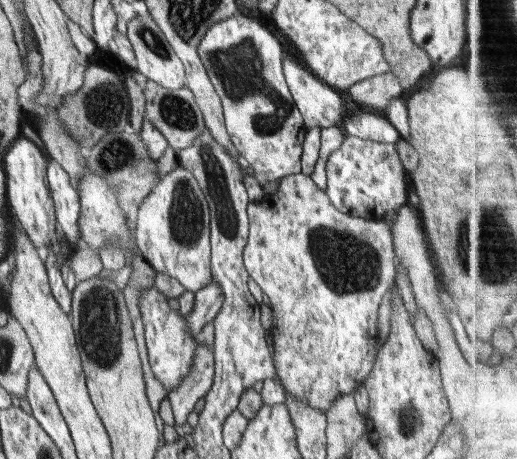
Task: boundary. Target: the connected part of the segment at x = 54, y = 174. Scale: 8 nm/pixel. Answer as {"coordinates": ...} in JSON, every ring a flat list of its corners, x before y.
{"coordinates":[[52,159,47,160,47,180,54,202,56,221,65,239,75,250,83,241,79,239,80,196,71,184,69,174]]}

